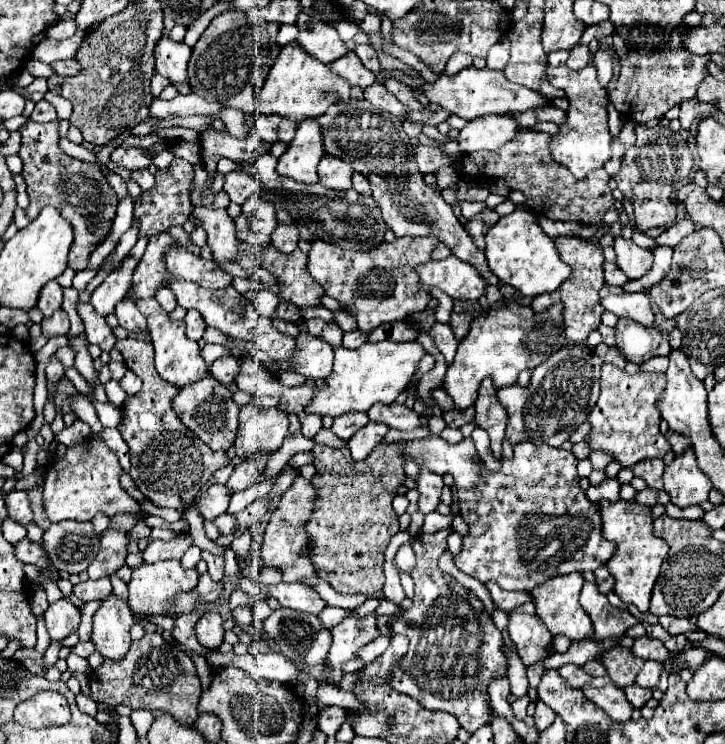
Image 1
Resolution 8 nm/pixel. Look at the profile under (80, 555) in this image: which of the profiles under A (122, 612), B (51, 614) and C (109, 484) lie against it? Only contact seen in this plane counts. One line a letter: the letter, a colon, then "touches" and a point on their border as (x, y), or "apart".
A: apart
B: apart
C: touches (71, 520)

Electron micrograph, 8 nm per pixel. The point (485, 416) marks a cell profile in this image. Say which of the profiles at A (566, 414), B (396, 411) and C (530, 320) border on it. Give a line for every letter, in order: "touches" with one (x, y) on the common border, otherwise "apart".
A: touches (505, 413)
B: apart
C: touches (480, 385)

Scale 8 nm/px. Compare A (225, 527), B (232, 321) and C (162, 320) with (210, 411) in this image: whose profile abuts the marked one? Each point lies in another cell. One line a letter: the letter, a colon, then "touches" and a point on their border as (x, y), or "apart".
A: apart
B: apart
C: touches (193, 383)

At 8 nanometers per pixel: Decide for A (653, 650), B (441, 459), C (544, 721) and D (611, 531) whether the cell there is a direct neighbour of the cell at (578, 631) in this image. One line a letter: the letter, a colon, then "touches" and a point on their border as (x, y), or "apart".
A: apart
B: touches (554, 577)
C: apart
D: apart

